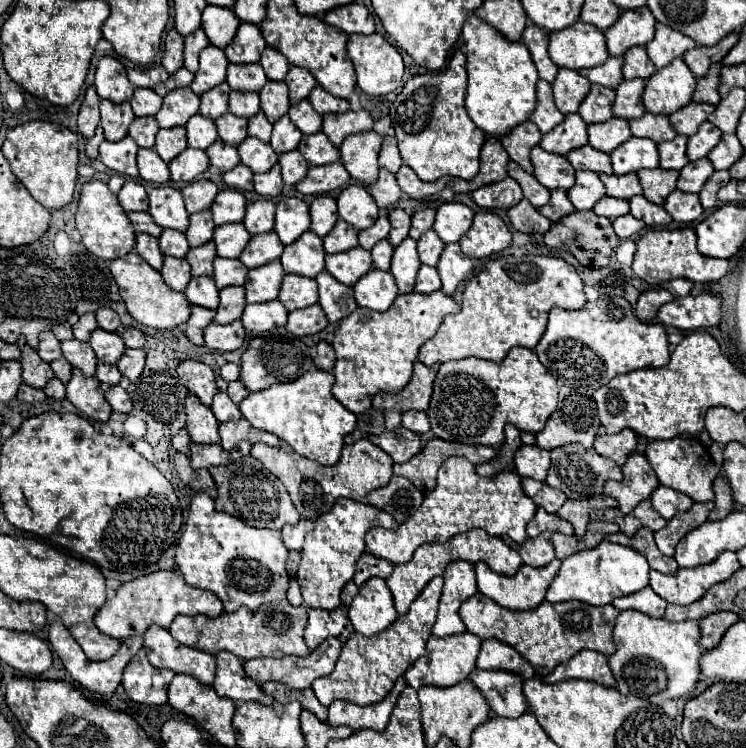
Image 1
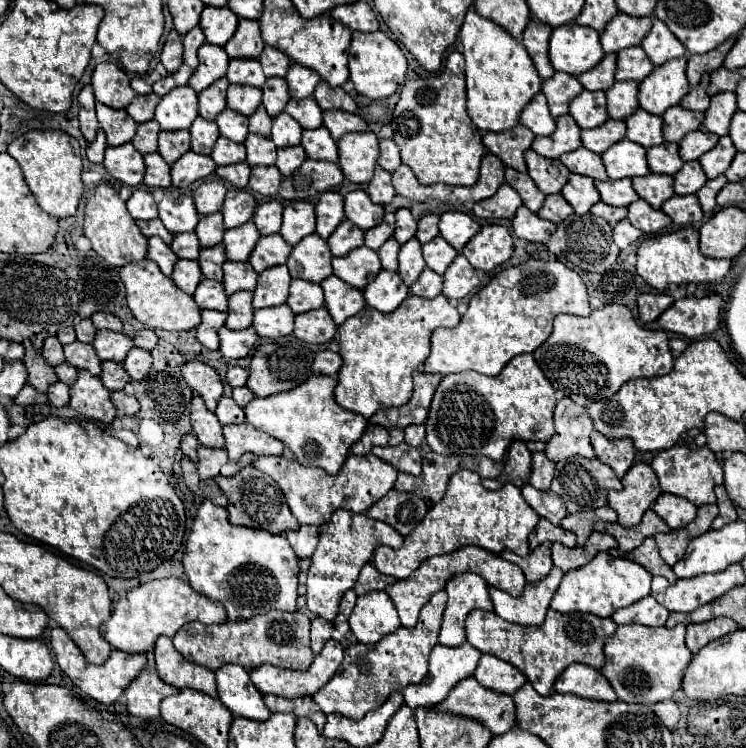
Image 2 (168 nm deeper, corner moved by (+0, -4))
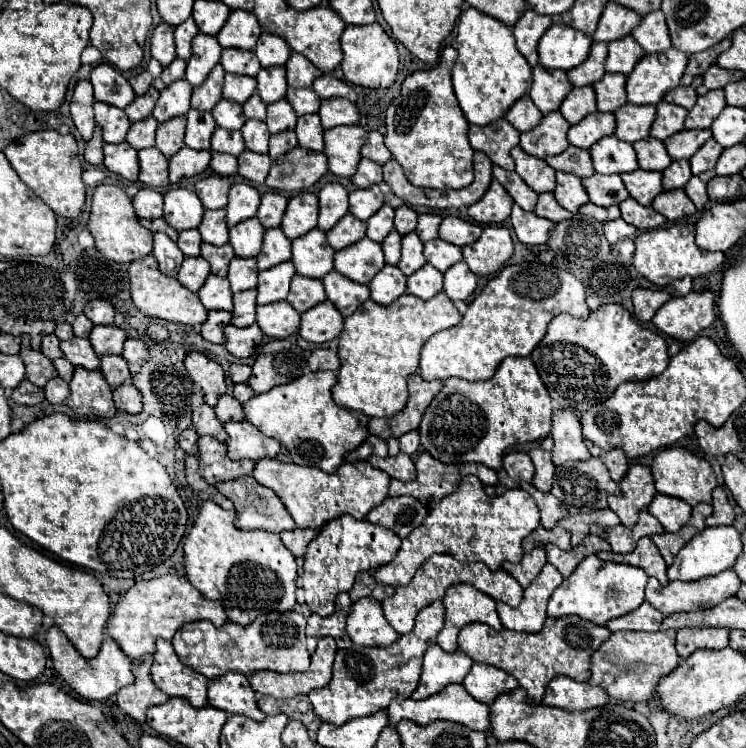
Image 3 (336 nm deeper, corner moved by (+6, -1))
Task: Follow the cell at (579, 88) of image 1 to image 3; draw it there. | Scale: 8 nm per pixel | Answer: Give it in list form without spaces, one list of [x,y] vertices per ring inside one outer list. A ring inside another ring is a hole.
[[[537,64],[533,68],[533,82],[529,88],[529,98],[543,114],[549,114],[549,112],[559,110],[563,98],[571,92],[571,88],[573,86],[565,72],[547,70]]]

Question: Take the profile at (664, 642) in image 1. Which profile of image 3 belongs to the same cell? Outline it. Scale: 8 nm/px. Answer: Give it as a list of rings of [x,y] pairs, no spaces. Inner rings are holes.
[[[615,632],[591,656],[589,684],[603,688],[617,702],[647,702],[659,680],[671,674],[679,656],[675,652],[675,632]]]

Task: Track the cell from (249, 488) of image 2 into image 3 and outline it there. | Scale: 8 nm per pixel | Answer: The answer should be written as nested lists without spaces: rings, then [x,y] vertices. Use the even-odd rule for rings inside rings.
[[[245,476],[233,482],[221,482],[217,484],[217,490],[235,504],[235,524],[241,530],[283,532],[297,528],[279,496],[269,488],[257,484],[253,476]]]

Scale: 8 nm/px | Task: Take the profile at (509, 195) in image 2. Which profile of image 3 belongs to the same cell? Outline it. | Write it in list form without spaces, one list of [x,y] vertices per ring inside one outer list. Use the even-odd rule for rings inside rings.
[[[493,180],[485,196],[479,202],[471,204],[467,214],[477,224],[499,224],[509,218],[511,206],[513,206],[513,198],[507,194],[507,190],[497,180]]]

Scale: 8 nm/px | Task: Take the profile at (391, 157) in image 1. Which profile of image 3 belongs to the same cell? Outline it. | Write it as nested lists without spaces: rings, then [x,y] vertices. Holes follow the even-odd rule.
[[[377,130],[369,132],[369,140],[367,144],[361,148],[361,156],[365,158],[371,158],[379,164],[385,164],[389,158],[391,158],[391,152],[387,150],[387,146],[383,144],[383,134],[379,134]]]

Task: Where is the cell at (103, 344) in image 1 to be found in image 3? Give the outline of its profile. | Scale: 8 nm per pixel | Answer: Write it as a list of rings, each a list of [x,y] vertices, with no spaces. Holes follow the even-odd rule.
[[[109,324],[109,326],[95,326],[91,330],[91,336],[89,336],[95,352],[99,356],[105,356],[105,354],[121,354],[123,352],[123,342],[127,340],[127,334],[123,328],[115,326],[115,324]]]

